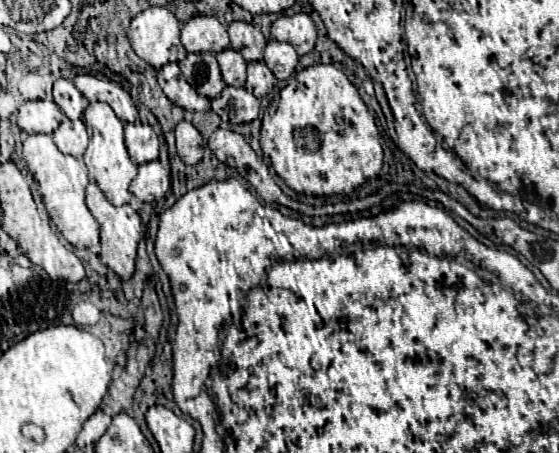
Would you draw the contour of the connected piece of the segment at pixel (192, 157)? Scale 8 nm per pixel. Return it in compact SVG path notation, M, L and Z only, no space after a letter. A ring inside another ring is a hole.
M186 120L176 126L176 148L184 164L198 164L204 152L204 140L200 132Z

